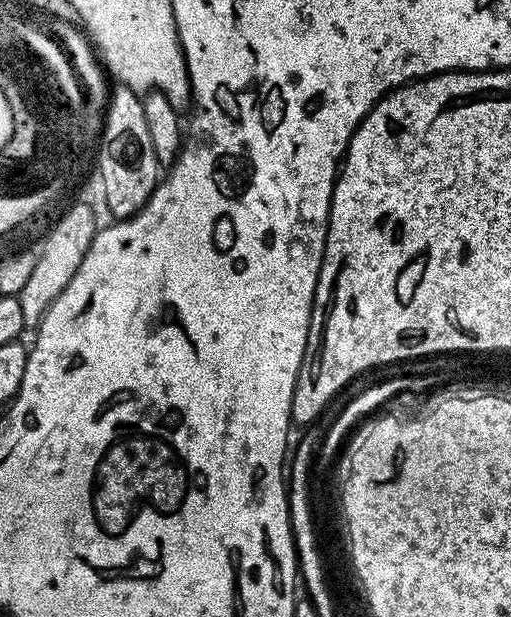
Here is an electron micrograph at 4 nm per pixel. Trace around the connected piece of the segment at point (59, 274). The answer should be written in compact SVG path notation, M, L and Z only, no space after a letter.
M76 204L56 225L52 228L52 233L44 240L44 249L39 249L34 274L30 274L26 286L22 286L19 298L22 302L22 318L25 325L39 325L40 319L46 314L48 307L66 290L66 282L74 278L74 270L82 266L82 258L90 246L90 242L98 231L96 216L84 204Z

